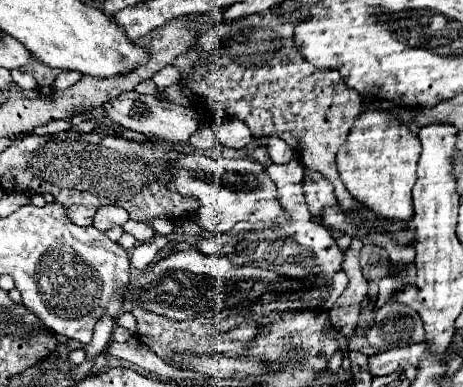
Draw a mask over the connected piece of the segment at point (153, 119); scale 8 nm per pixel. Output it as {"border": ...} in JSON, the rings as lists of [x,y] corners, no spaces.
{"border":[[[135,90],[109,100],[105,104],[105,114],[109,114],[109,118],[113,118],[115,122],[119,122],[121,126],[129,130],[141,132],[145,136],[153,136],[155,140],[163,140],[169,144],[183,144],[199,130],[197,112],[193,108],[185,108],[185,106],[179,106],[167,100],[159,100],[155,96],[143,96],[143,94],[137,94]]]}

